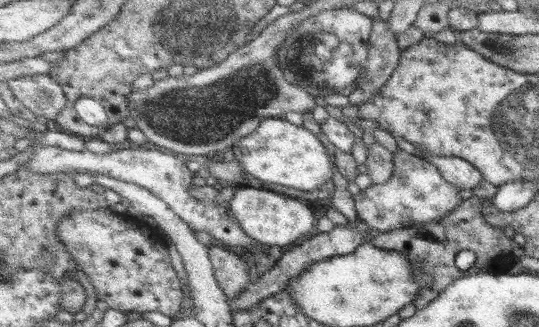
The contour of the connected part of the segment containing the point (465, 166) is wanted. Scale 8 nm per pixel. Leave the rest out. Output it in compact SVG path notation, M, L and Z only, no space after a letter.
M428 155L423 160L439 168L441 176L459 190L471 190L484 180L480 169L460 157Z

